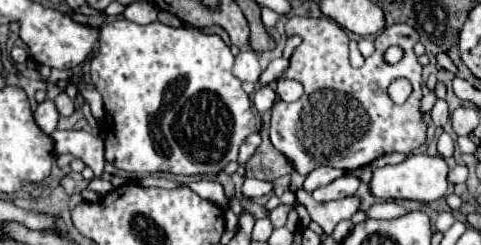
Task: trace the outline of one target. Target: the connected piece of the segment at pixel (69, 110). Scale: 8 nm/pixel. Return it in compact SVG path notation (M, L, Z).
M64 91L54 99L54 103L56 103L58 113L60 113L62 117L70 117L70 115L74 113L74 101L72 101Z

